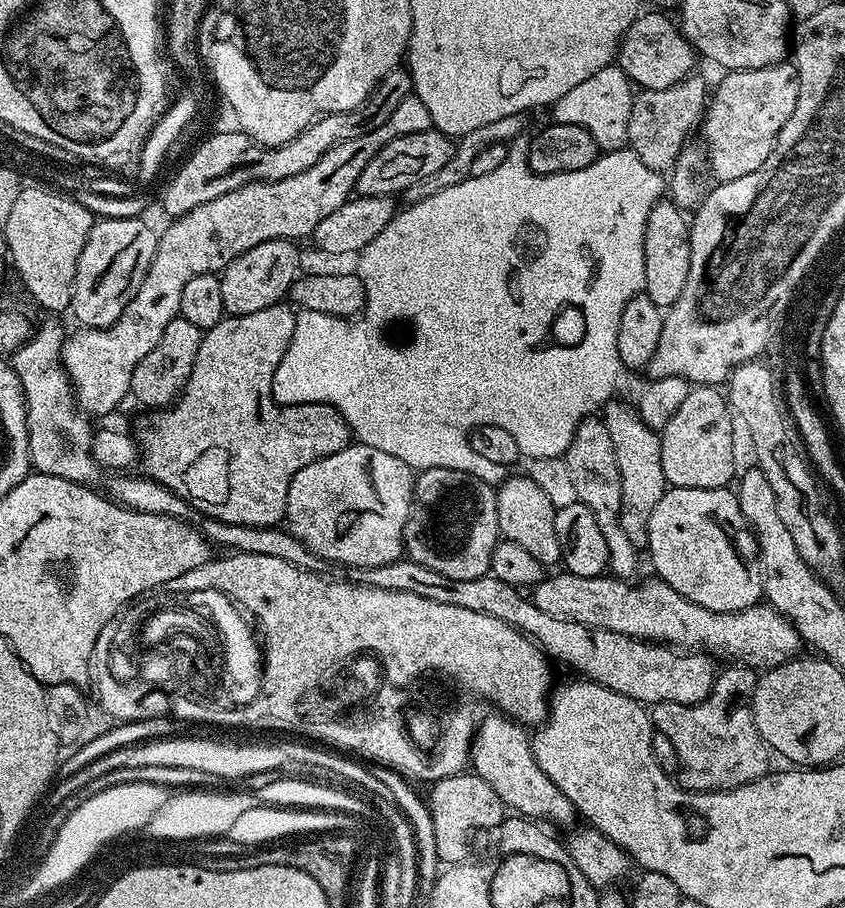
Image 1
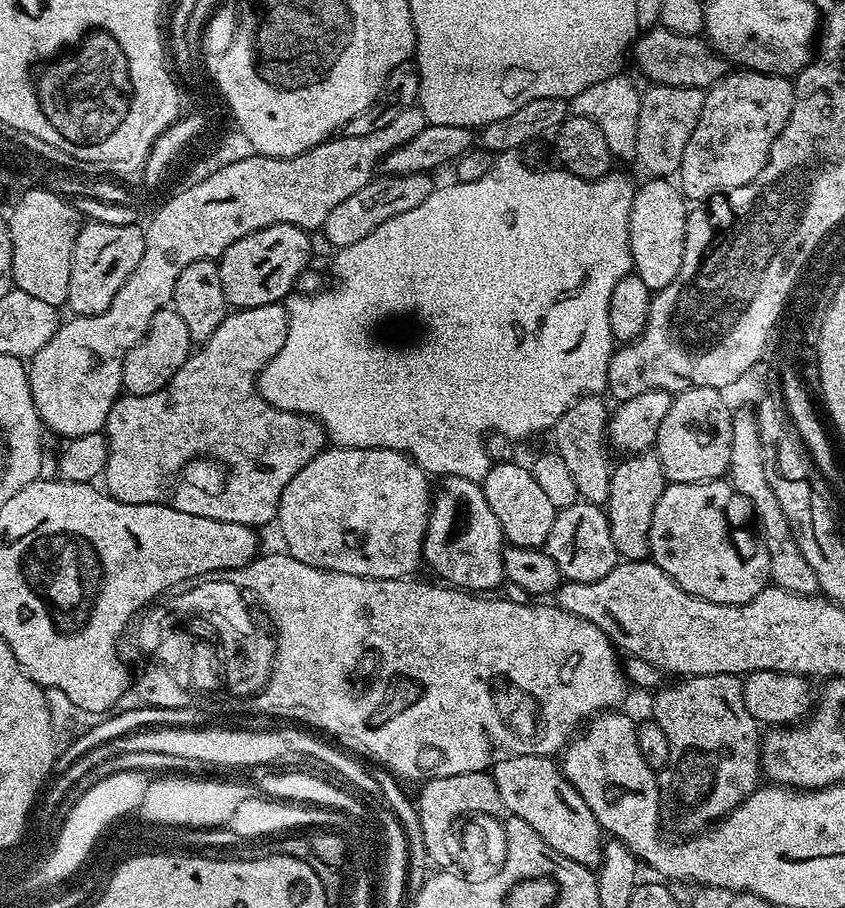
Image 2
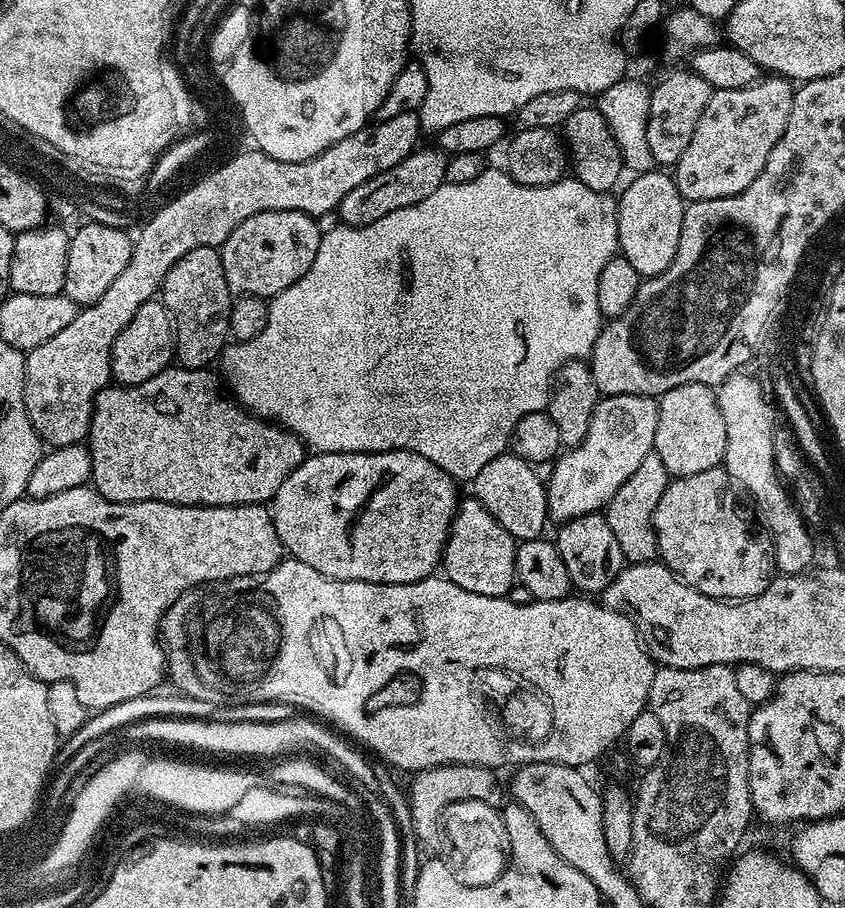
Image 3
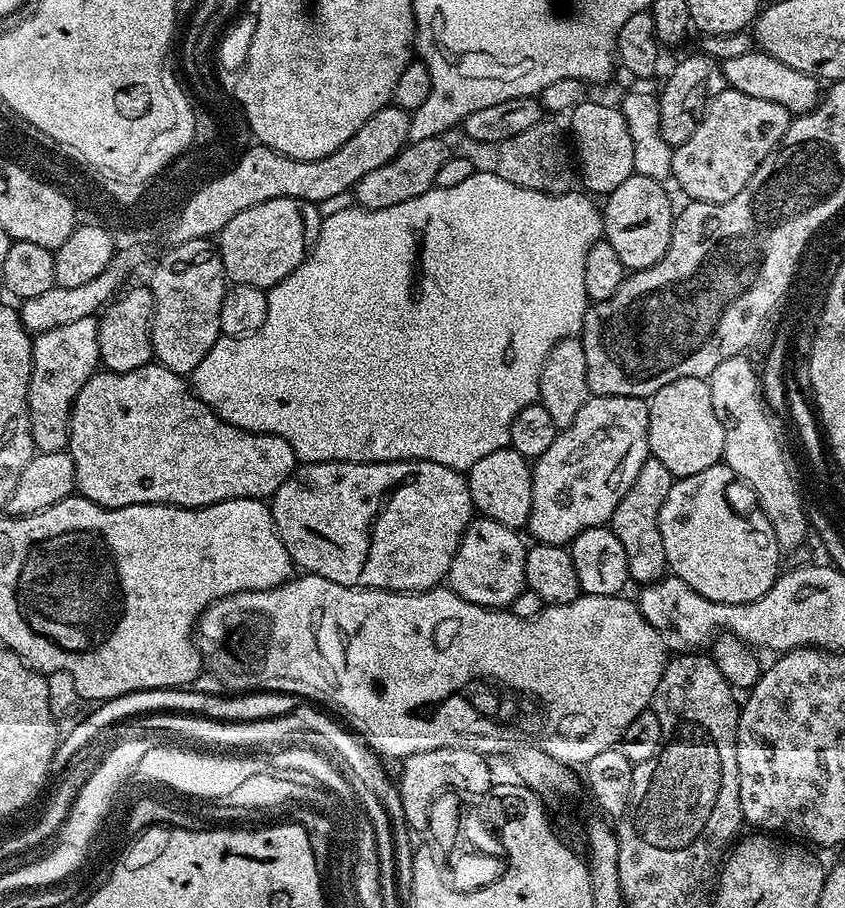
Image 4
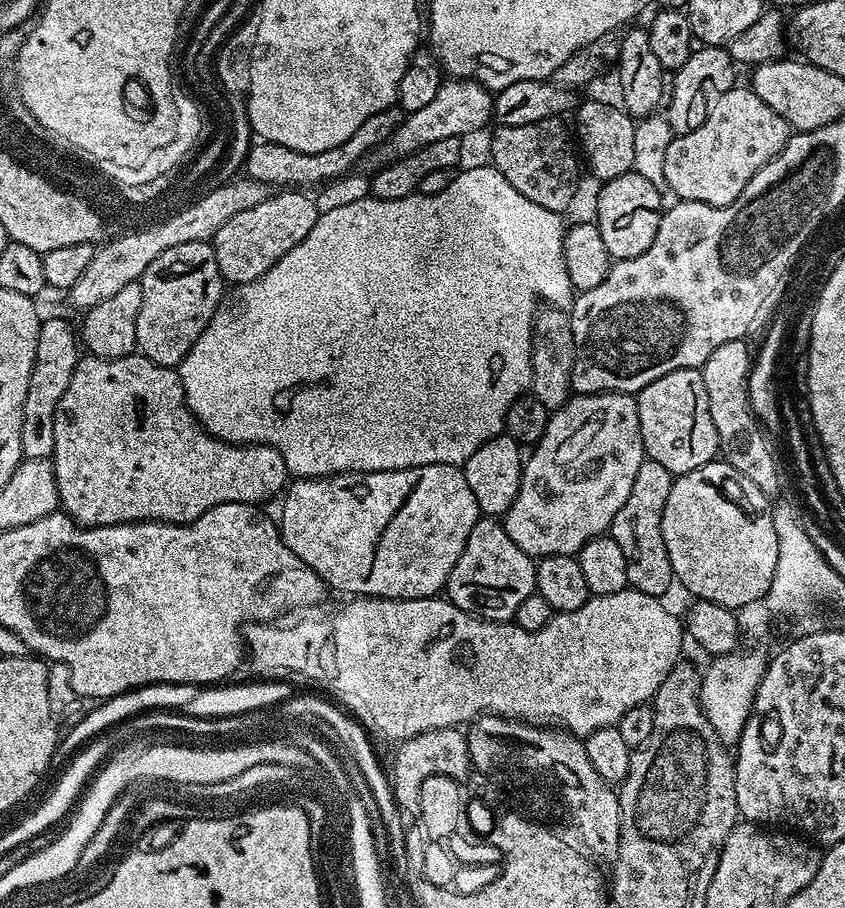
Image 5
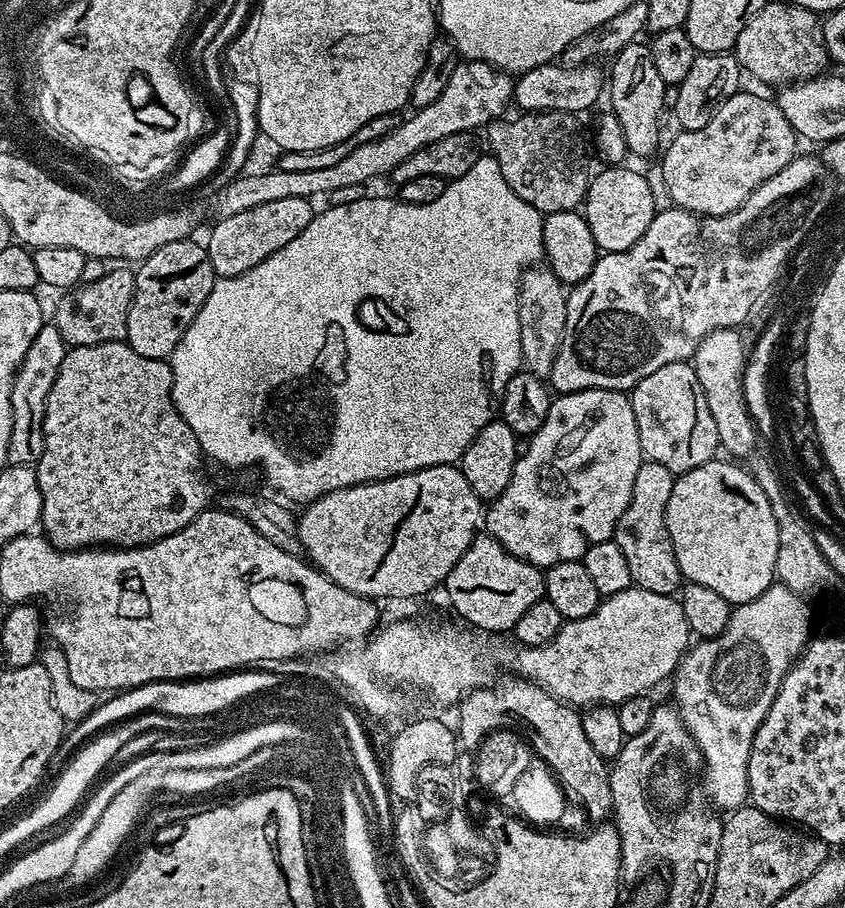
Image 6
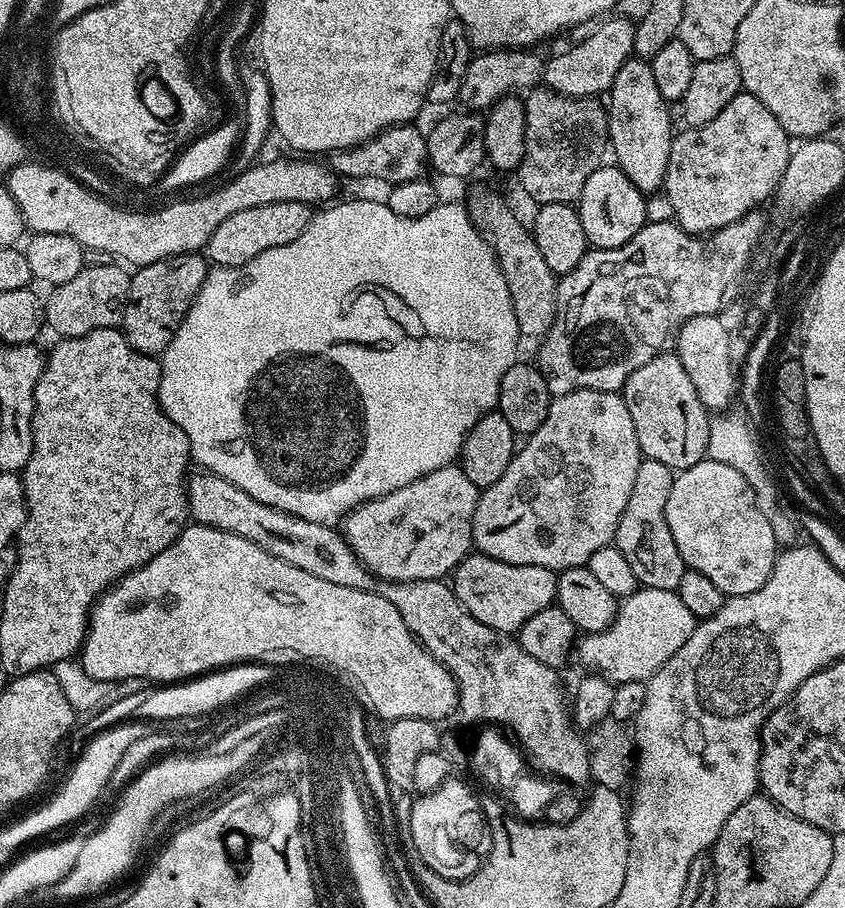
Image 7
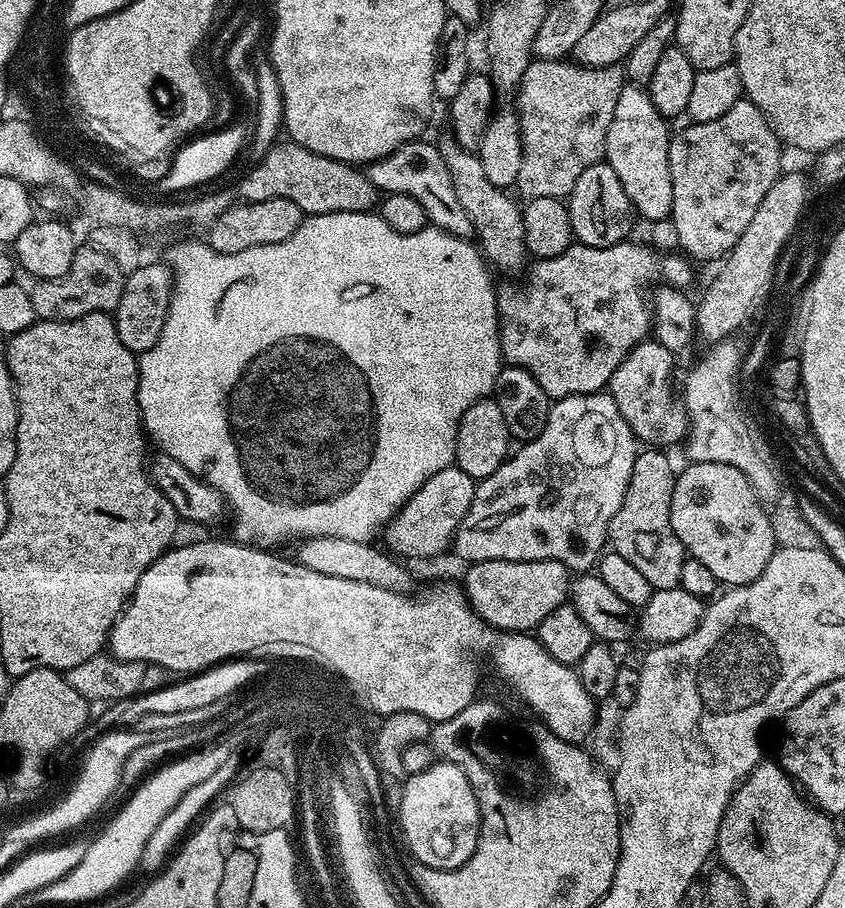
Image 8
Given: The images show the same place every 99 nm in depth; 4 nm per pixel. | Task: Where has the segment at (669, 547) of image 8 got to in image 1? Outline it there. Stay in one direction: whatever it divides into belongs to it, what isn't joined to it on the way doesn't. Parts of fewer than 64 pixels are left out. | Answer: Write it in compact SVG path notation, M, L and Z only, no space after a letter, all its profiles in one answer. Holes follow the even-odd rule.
M613 398L604 405L602 419L606 430L610 430L610 442L614 442L614 458L618 458L618 474L622 478L622 506L620 521L626 538L637 550L647 549L648 531L650 530L650 514L654 514L654 506L662 502L668 480L662 474L662 450L660 449L660 433L657 429L646 426L639 411L628 404L619 404Z

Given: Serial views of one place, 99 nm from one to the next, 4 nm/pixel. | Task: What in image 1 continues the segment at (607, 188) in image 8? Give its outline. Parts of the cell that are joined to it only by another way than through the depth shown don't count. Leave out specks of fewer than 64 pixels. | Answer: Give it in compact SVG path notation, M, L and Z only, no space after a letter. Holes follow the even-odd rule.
M661 199L650 210L644 235L646 274L643 295L648 296L650 302L657 304L661 310L667 310L674 302L678 302L678 294L682 294L682 286L686 286L686 278L690 274L689 227L689 217L671 199Z

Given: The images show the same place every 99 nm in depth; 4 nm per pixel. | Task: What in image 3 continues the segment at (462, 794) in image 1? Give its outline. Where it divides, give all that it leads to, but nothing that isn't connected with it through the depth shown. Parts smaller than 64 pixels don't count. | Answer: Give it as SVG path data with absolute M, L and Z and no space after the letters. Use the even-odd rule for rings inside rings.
M443 764L415 773L411 777L412 789L409 790L408 788L406 795L417 841L424 846L429 844L433 850L441 847L440 815L451 804L461 803L460 805L463 805L465 802L473 800L499 809L505 803L506 792L505 789L504 792L500 789L500 780L496 776L499 775L493 769L474 766L473 764Z

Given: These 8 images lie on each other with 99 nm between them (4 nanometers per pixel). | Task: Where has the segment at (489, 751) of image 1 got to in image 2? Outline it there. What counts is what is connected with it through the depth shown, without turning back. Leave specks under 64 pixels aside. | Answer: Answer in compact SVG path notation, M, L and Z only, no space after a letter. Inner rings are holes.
M505 755L503 759L493 763L490 774L498 786L498 794L502 794L505 809L528 823L546 846L595 869L602 851L602 829L594 814L590 814L590 806L586 806L582 794L564 777L563 767L550 756Z

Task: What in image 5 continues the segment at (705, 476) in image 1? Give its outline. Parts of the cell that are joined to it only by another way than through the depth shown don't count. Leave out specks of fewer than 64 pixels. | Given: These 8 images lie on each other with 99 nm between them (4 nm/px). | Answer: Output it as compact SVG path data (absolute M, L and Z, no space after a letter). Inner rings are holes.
M701 369L670 370L670 374L654 378L650 386L635 393L634 399L647 459L666 466L666 470L676 476L698 470L698 466L706 466L717 459L720 450L718 430L714 430L714 418L710 418L710 402Z

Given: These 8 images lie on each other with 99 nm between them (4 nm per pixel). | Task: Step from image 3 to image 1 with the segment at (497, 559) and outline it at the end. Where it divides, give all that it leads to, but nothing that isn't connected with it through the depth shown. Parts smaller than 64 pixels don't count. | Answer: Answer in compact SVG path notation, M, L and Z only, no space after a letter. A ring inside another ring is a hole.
M426 468L415 477L412 485L412 509L404 527L407 559L416 564L424 564L446 578L469 580L489 575L494 546L500 539L495 487L465 472L445 468Z

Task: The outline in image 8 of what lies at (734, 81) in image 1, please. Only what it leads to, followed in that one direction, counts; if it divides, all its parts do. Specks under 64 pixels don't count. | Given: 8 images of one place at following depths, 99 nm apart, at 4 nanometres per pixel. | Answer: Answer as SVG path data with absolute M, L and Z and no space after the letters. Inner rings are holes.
M747 98L730 106L730 110L726 110L722 118L714 118L714 122L689 123L687 127L668 141L670 178L674 182L674 206L670 218L674 222L674 230L678 230L680 248L689 257L719 261L731 252L738 238L742 238L742 230L746 230L750 218L754 218L762 198L766 198L766 190L770 190L770 186L774 186L774 182L782 175L782 141L762 110L758 110L758 106L754 106Z

